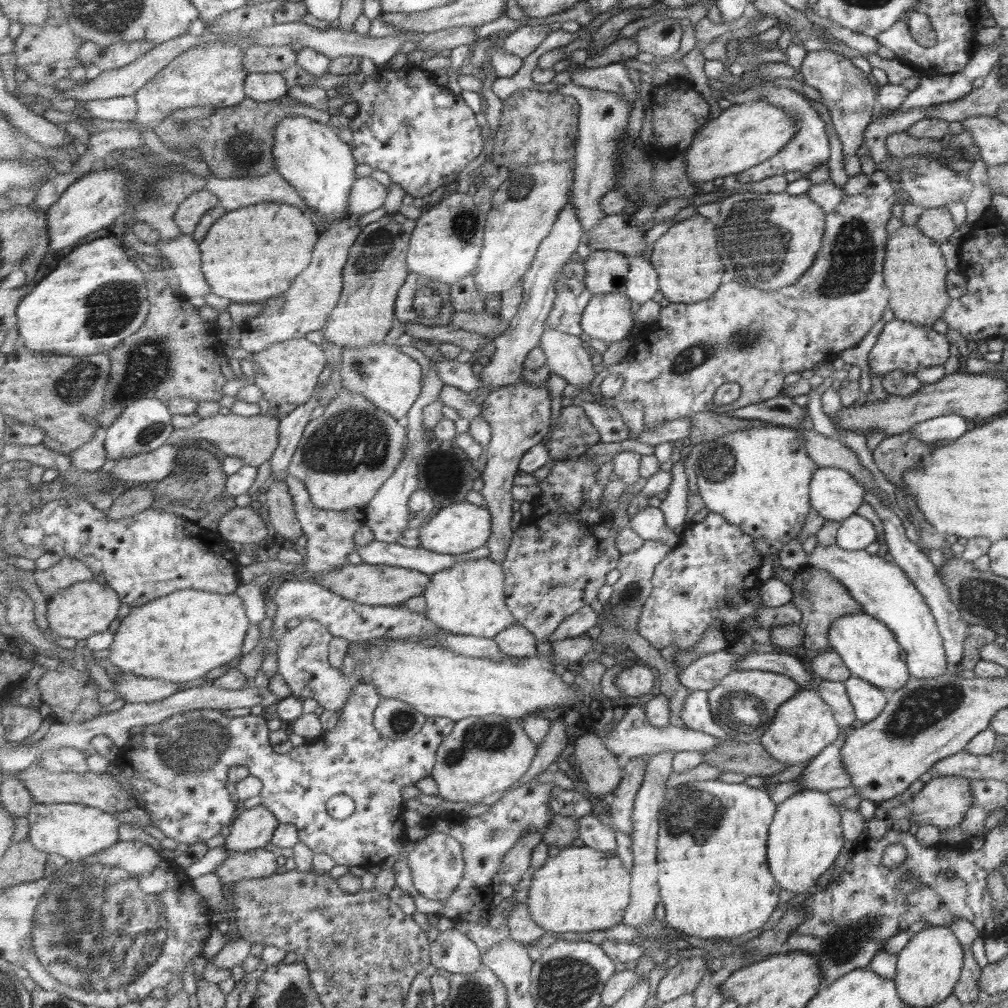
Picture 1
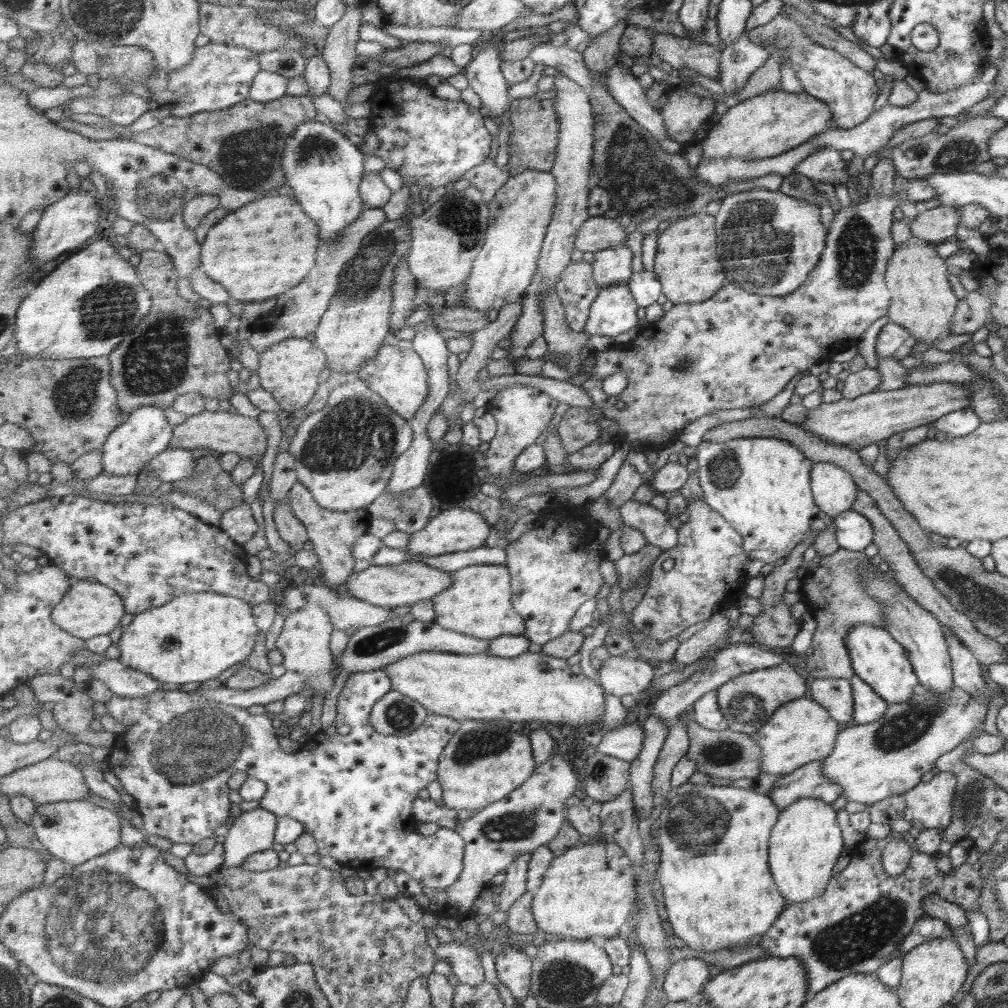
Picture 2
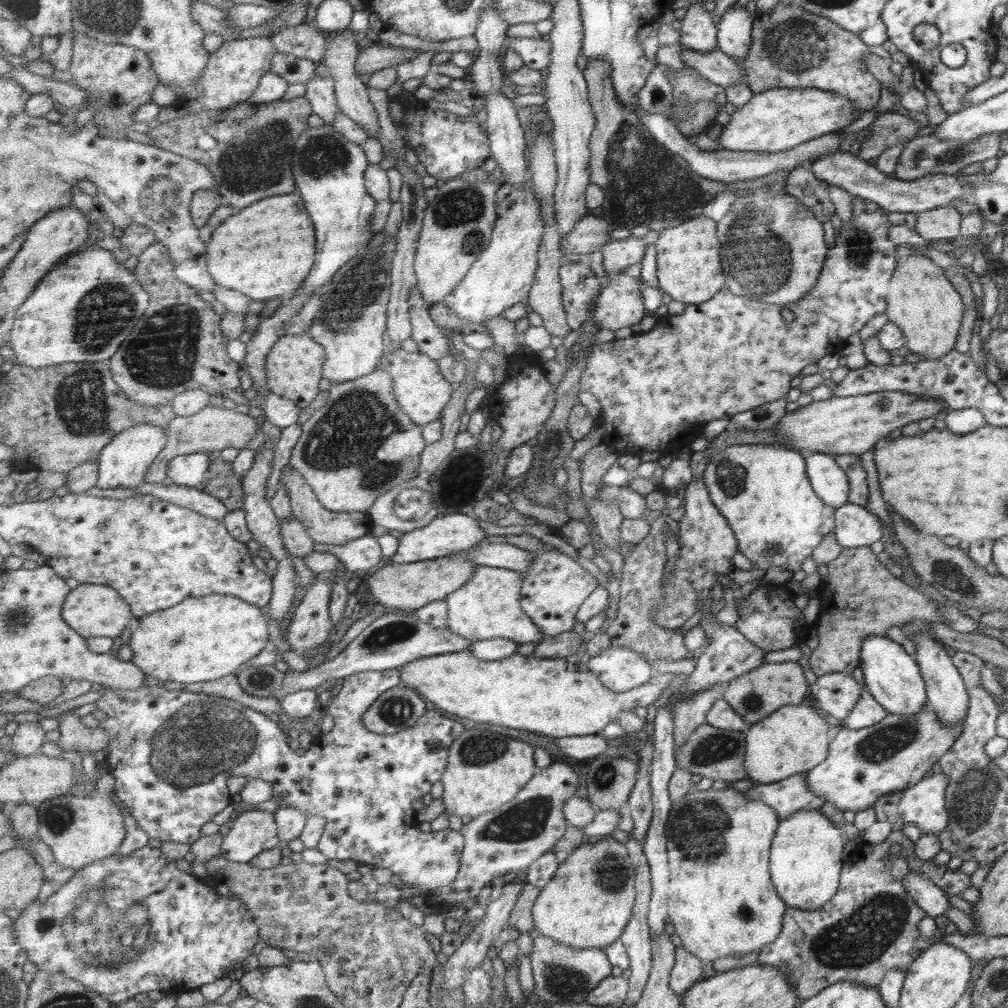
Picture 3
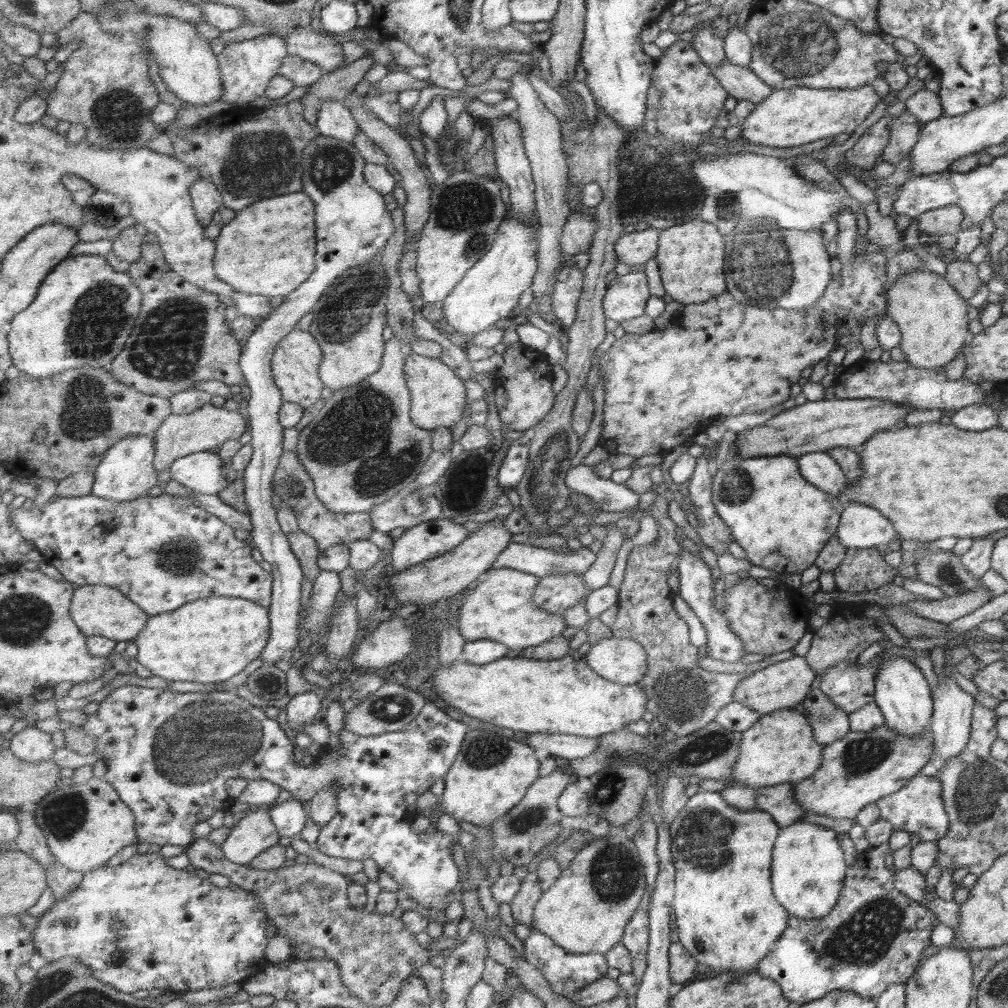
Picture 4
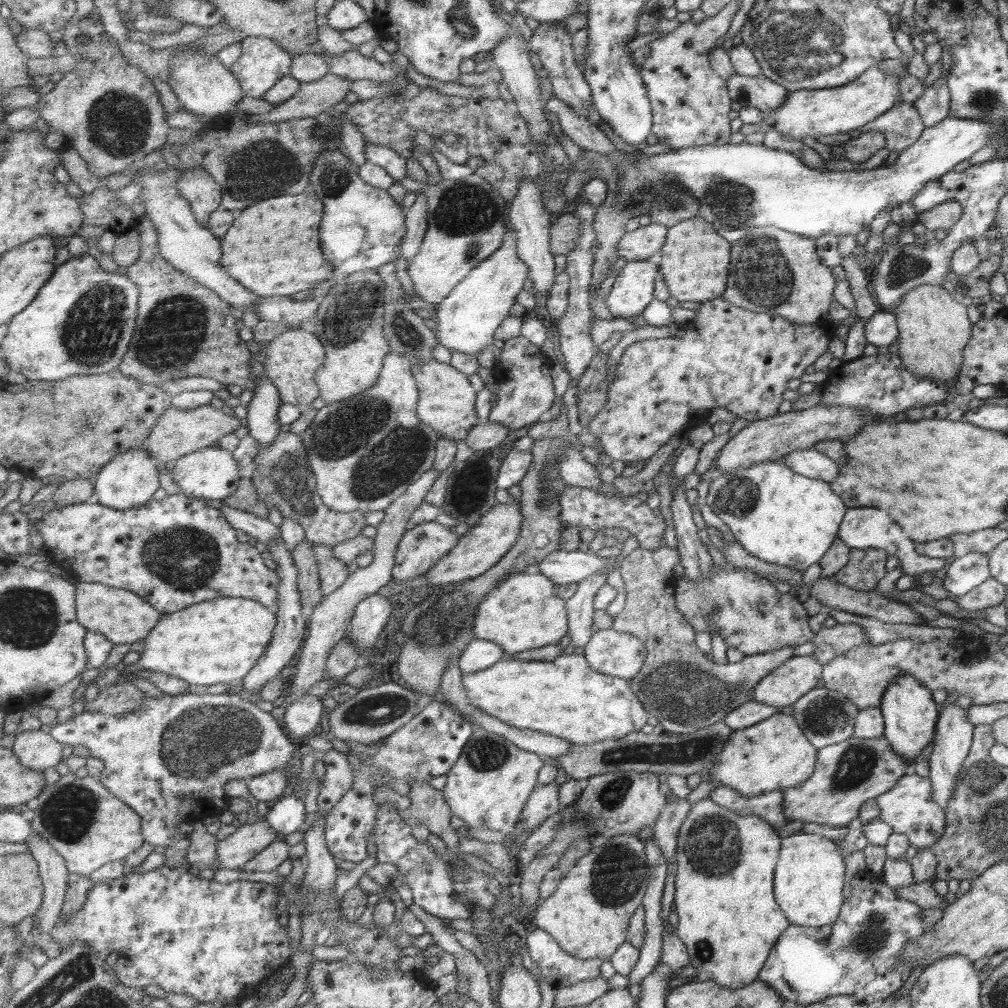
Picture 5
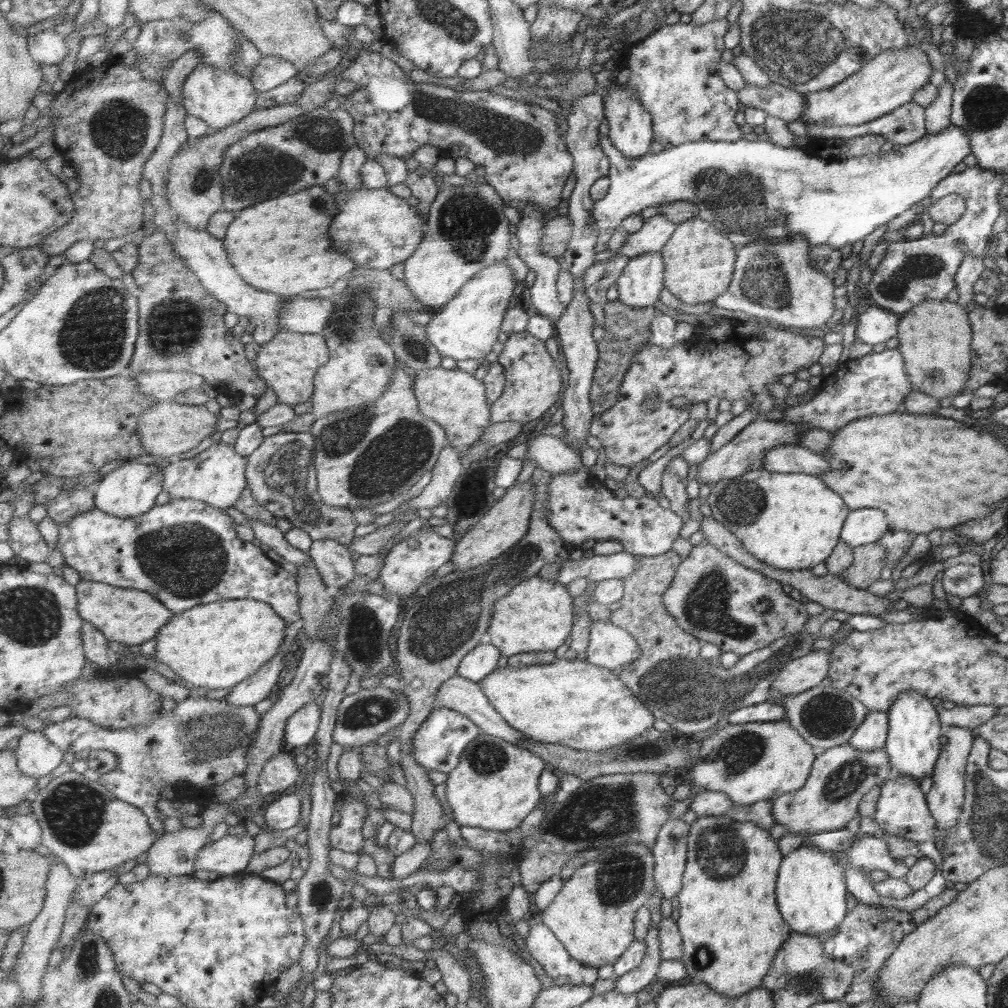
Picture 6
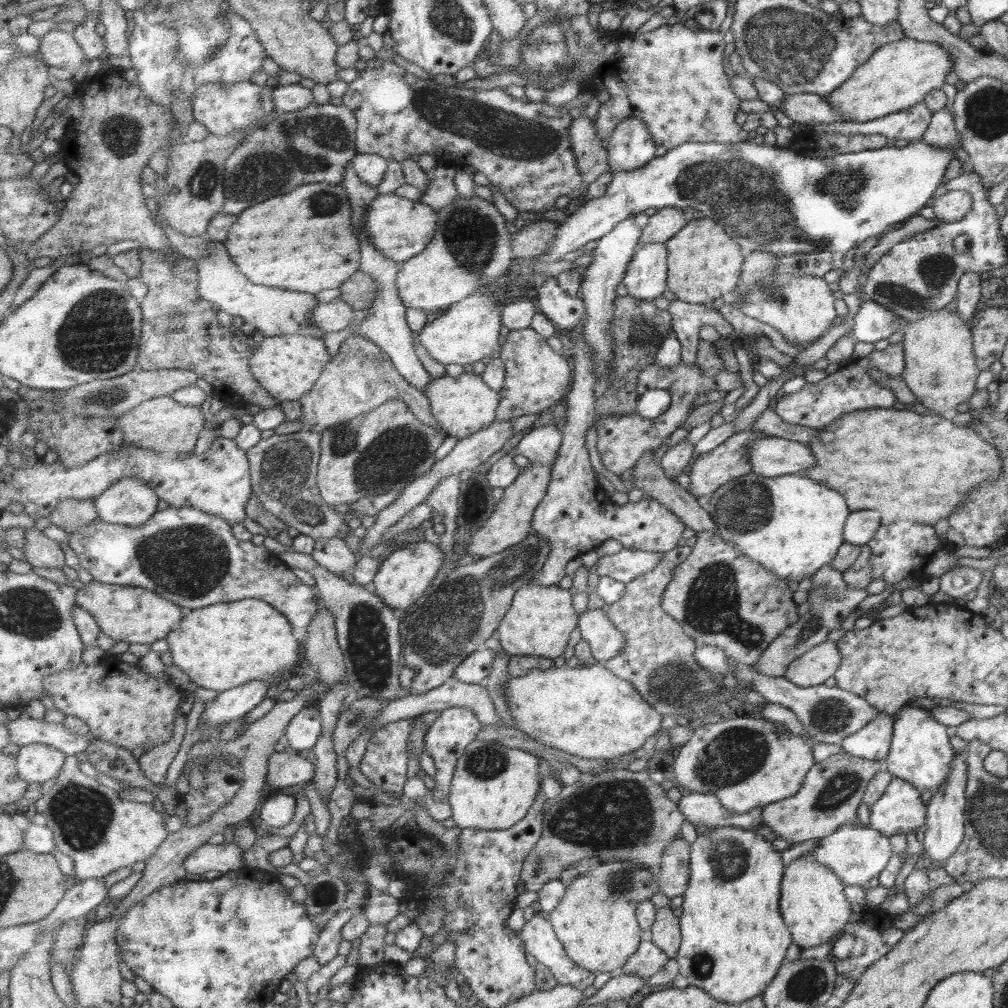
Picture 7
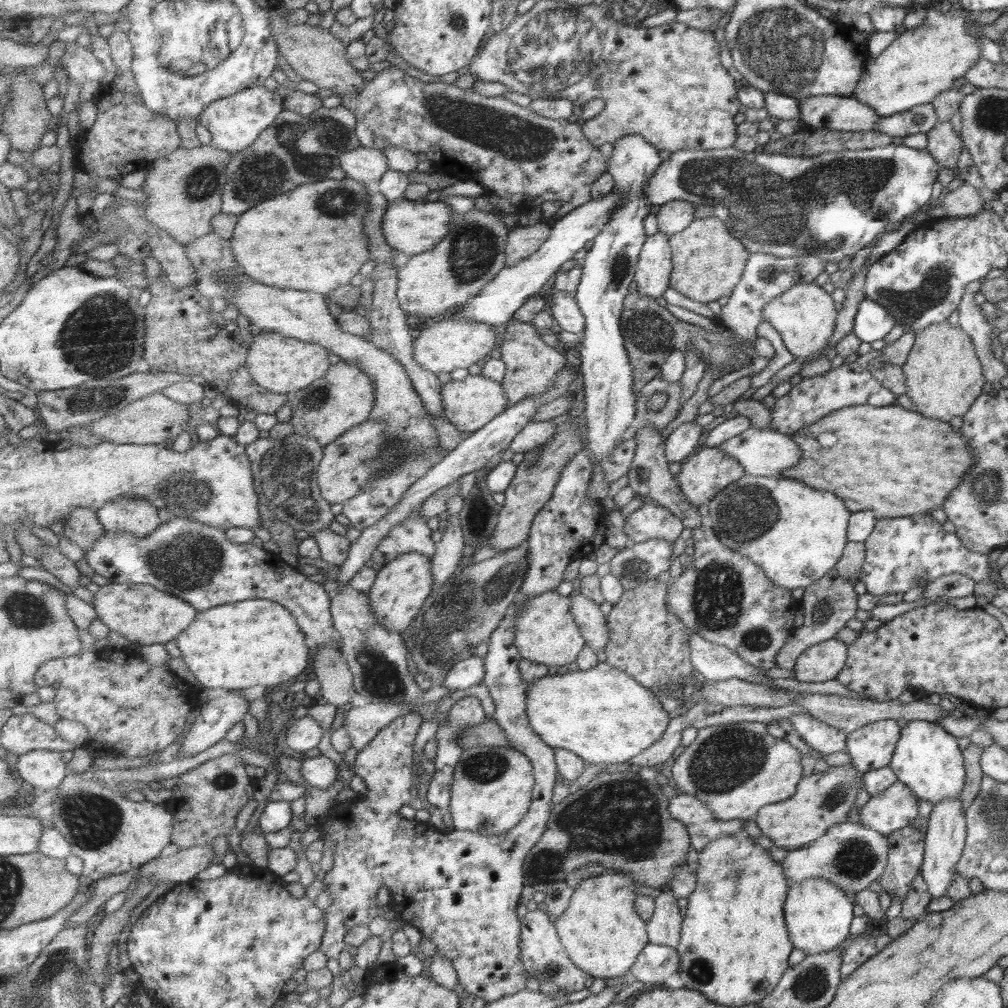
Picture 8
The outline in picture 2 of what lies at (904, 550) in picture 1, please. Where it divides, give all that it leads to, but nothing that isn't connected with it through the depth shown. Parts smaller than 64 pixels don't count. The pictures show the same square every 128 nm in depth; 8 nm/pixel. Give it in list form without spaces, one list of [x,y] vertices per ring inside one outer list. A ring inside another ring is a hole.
[[[943,627],[942,632],[950,657],[954,686],[972,698],[983,700],[984,694],[987,693],[987,686],[983,682],[983,674],[980,674],[981,664],[955,638],[948,627]]]

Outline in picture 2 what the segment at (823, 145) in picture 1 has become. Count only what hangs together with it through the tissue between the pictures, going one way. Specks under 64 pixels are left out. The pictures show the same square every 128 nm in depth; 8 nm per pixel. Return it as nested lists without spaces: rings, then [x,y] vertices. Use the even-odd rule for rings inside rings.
[[[820,149],[801,160],[793,172],[814,181],[833,185],[843,185],[849,181],[845,162],[840,153],[830,149]]]

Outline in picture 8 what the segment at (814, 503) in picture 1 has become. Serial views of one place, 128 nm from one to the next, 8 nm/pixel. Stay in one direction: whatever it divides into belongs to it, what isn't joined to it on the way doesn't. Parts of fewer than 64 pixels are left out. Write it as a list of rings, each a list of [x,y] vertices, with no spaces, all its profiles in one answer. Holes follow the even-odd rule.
[[[747,427],[743,432],[732,436],[715,446],[721,448],[727,456],[733,457],[749,476],[777,476],[783,468],[789,468],[797,462],[799,450],[795,442],[789,440],[789,435],[779,434],[769,428]]]

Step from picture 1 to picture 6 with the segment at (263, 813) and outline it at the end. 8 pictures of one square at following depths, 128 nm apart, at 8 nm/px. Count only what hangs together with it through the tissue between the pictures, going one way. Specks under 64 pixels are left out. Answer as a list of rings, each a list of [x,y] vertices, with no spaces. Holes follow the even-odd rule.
[[[225,834],[215,842],[209,842],[197,855],[196,868],[214,870],[219,876],[245,873],[254,858],[257,845],[255,836]]]

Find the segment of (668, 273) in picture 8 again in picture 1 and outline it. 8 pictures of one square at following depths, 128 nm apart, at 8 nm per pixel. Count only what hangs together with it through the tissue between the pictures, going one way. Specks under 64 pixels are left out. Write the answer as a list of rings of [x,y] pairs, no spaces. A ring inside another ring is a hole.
[[[627,293],[594,294],[591,298],[581,325],[591,338],[606,342],[617,342],[634,334],[633,302]]]

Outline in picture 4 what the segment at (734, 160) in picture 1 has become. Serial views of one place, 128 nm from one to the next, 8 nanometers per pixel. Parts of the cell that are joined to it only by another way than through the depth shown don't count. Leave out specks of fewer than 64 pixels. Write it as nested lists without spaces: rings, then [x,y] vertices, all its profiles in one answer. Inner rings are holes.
[[[861,85],[845,91],[807,87],[772,89],[754,104],[749,116],[738,122],[742,127],[739,138],[754,145],[789,148],[842,133],[850,135],[877,106],[880,98],[871,85]]]

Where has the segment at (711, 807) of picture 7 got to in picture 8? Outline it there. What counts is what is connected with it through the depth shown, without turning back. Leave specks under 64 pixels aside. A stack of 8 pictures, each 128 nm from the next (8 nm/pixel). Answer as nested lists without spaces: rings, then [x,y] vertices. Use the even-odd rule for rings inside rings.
[[[679,791],[679,796],[670,799],[669,812],[688,828],[696,851],[721,836],[748,836],[743,830],[743,820],[718,820],[701,800],[687,793]]]

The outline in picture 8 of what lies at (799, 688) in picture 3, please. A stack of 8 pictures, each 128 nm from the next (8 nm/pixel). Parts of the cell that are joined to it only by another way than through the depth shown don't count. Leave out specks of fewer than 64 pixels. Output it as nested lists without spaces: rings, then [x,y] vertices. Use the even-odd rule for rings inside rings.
[[[831,638],[809,646],[794,662],[792,667],[795,681],[818,683],[832,680],[845,665],[846,645]]]

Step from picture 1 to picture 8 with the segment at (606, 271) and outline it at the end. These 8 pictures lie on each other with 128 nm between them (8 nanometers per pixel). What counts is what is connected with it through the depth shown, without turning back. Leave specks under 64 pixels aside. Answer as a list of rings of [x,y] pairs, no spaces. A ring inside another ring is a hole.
[[[671,200],[657,214],[659,231],[671,236],[685,230],[695,219],[696,205],[687,200]]]

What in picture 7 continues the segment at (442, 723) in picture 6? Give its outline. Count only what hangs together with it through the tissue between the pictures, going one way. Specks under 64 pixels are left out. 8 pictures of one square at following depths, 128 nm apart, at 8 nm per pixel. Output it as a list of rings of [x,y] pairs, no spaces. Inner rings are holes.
[[[454,706],[445,709],[440,716],[426,730],[425,751],[427,751],[436,764],[436,787],[433,789],[434,799],[447,803],[451,794],[451,782],[453,782],[456,767],[461,756],[465,755],[467,746],[478,738],[479,731],[483,730],[483,723],[477,713],[469,707]]]

